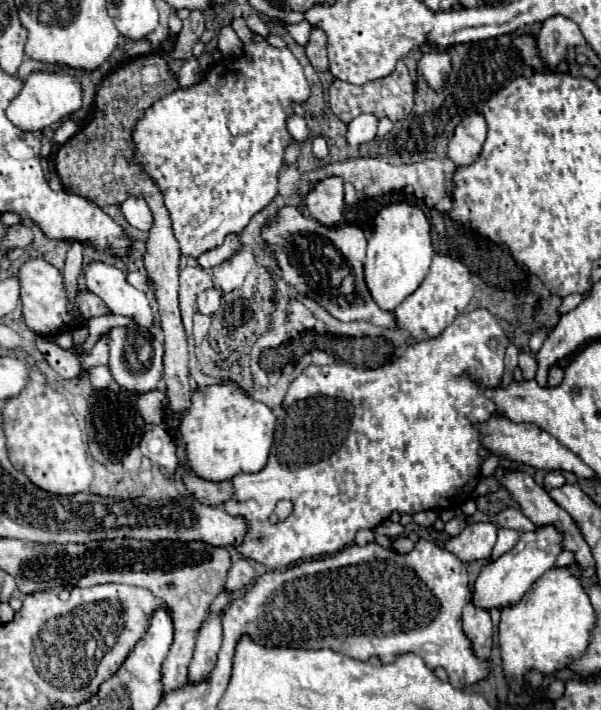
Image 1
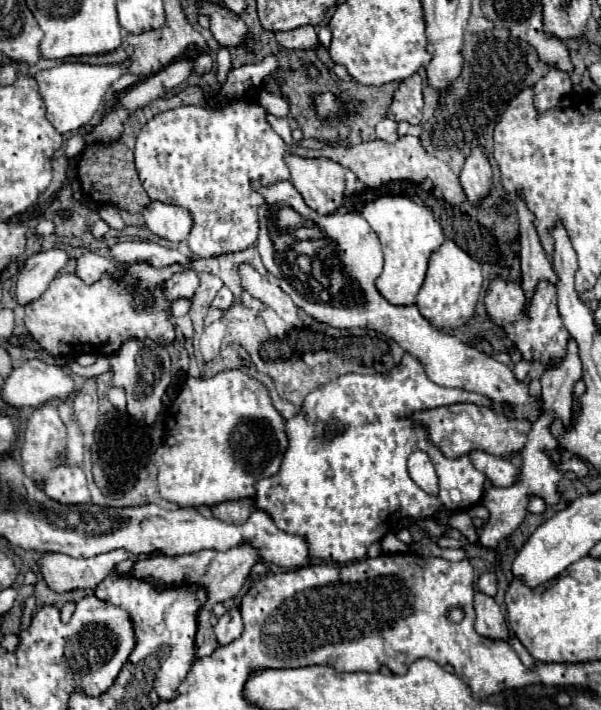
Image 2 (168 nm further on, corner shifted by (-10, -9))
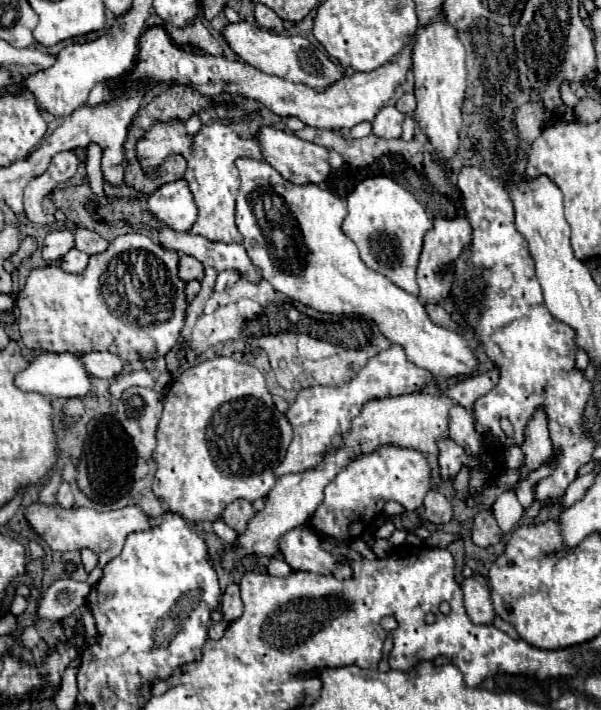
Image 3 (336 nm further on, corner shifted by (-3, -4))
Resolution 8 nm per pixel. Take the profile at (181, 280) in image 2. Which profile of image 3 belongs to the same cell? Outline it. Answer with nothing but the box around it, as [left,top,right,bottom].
[178,254,204,282]

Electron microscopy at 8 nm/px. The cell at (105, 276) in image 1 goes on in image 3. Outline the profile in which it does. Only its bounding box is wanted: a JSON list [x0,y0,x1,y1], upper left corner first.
[60,248,90,274]

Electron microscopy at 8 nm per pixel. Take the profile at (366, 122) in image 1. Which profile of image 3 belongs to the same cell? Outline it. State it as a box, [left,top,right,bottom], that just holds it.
[372,104,404,140]

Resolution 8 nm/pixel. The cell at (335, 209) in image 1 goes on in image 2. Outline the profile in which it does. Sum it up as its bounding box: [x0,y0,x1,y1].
[285,153,345,215]

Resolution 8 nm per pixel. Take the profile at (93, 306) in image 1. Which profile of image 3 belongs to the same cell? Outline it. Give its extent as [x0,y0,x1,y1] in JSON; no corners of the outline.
[16,234,184,362]

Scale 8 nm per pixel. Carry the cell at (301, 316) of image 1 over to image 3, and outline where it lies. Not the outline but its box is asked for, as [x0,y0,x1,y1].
[158,228,260,284]

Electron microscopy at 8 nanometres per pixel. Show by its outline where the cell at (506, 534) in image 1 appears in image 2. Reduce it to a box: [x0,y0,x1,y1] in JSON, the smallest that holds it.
[477,573,497,595]

